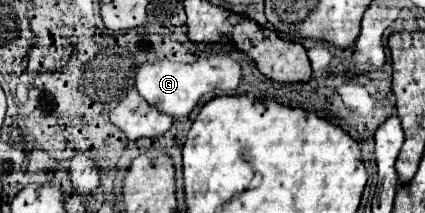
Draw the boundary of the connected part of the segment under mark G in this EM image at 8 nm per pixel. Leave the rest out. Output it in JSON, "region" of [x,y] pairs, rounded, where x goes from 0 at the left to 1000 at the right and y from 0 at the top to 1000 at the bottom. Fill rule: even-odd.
{"region":[[[492,263],[468,272],[454,300],[426,300],[402,282],[369,282],[369,291],[341,291],[322,329],[322,423],[327,441],[351,479],[379,507],[379,526],[431,554],[445,545],[449,516],[468,488],[473,451],[487,432],[515,432],[515,441],[548,441],[567,376],[567,310],[544,263]]]}

